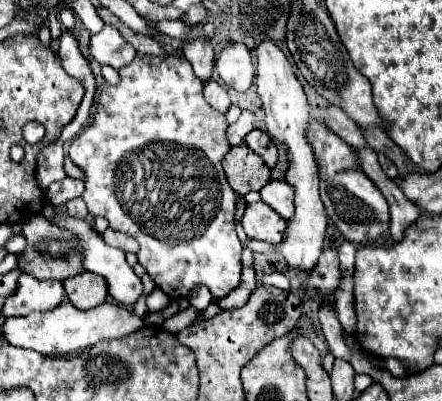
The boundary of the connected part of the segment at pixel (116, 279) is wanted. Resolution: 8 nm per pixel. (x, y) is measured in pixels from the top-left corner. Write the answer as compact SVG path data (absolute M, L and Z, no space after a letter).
M49 204L47 208L43 208L41 214L43 214L47 220L55 222L57 226L71 230L77 238L83 240L83 256L85 256L83 266L85 266L85 270L95 272L95 274L101 274L101 276L107 280L107 284L109 284L109 294L115 298L115 302L119 302L119 304L123 304L123 306L131 306L131 304L137 302L137 298L139 298L139 294L141 294L141 290L143 290L143 286L141 286L141 278L139 278L139 276L133 272L133 268L127 264L127 260L125 260L125 252L123 252L123 250L107 246L107 244L103 242L103 238L101 238L101 236L99 236L99 234L97 234L97 232L95 232L85 220L75 220L75 218L55 216L51 204Z

